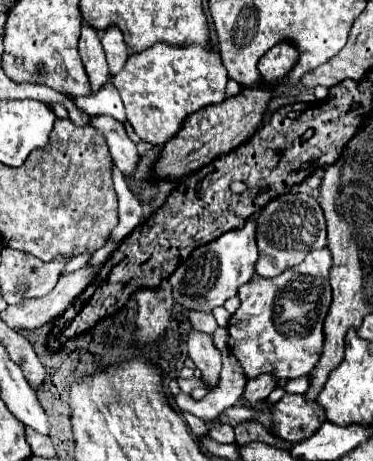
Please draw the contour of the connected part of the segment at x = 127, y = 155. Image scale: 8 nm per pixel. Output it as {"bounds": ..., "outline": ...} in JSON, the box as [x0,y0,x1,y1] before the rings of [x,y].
{"bounds":[90,116,138,176],"outline":[[[92,116],[90,124],[104,136],[110,148],[112,160],[122,170],[122,174],[130,176],[138,162],[138,150],[136,150],[136,144],[128,138],[124,124],[112,116]]]}

